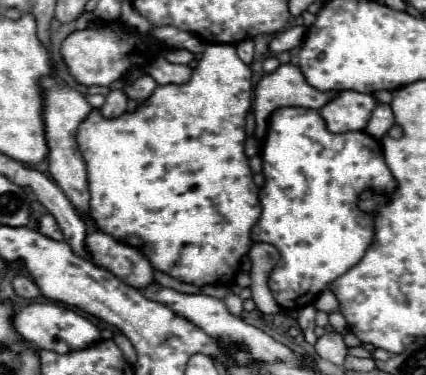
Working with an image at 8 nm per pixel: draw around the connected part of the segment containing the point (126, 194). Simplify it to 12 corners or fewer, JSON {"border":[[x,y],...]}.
{"border":[[251,69],[79,125],[89,219],[155,271],[227,285],[259,189]]}

